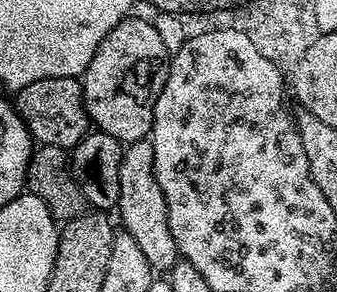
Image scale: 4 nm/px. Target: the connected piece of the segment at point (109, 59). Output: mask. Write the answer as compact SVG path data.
M135 17L124 18L117 24L117 28L113 28L113 32L109 32L109 36L105 36L105 40L101 40L89 68L81 76L85 108L94 129L113 136L124 144L144 141L150 135L157 96L167 79L169 65L169 53L165 44L161 42L153 22L147 18L145 20Z

